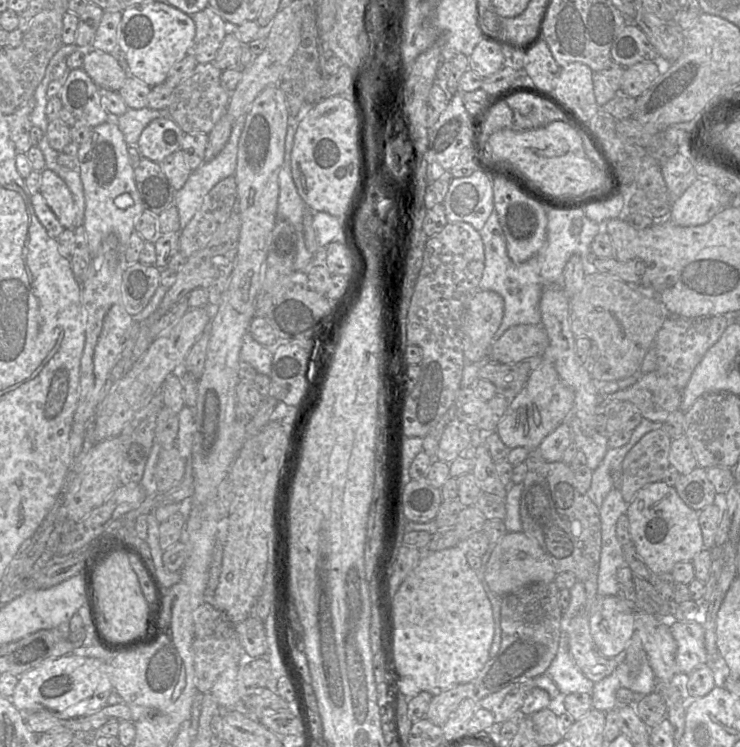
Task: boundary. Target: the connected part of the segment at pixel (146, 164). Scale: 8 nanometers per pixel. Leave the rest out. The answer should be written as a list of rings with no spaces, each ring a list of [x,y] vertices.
[[[143,157],[134,168],[134,178],[146,210],[158,215],[175,206],[177,191],[161,170],[159,163]]]

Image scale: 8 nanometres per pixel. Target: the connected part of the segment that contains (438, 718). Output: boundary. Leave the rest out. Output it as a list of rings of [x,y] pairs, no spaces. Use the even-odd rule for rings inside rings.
[[[473,683],[459,684],[432,697],[425,718],[443,727],[450,715],[466,698],[474,699]]]

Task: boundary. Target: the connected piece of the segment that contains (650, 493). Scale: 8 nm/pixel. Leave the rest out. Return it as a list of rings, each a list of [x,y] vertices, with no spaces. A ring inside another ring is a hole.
[[[654,482],[641,488],[628,503],[626,515],[635,549],[654,574],[671,573],[678,562],[691,562],[705,549],[699,511],[686,505],[674,486],[665,482]]]

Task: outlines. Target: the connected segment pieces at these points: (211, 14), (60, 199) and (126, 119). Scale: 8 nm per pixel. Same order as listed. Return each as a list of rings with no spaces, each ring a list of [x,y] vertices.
[[[210,6],[190,16],[196,26],[190,54],[197,63],[213,63],[225,36],[229,32],[235,32],[237,25],[228,24]]]
[[[41,171],[40,193],[65,229],[73,229],[75,205],[66,183],[53,171]]]
[[[129,108],[123,115],[116,117],[116,124],[127,144],[137,144],[144,128],[157,118],[172,118],[168,110]]]

